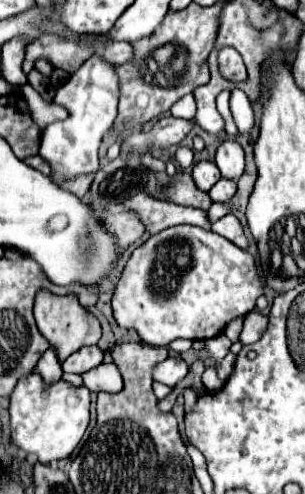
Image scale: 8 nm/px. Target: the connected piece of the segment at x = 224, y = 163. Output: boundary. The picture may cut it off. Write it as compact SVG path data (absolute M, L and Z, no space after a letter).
M226 139L216 151L216 165L224 179L238 181L244 173L244 151L236 139Z

